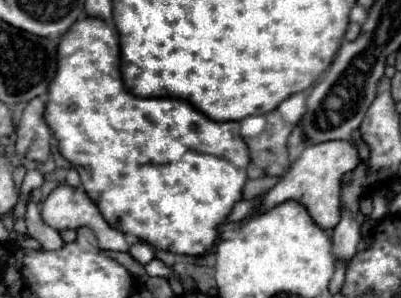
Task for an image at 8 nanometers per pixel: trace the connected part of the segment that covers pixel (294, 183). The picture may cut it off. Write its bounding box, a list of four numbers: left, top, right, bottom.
[259,140,357,228]

